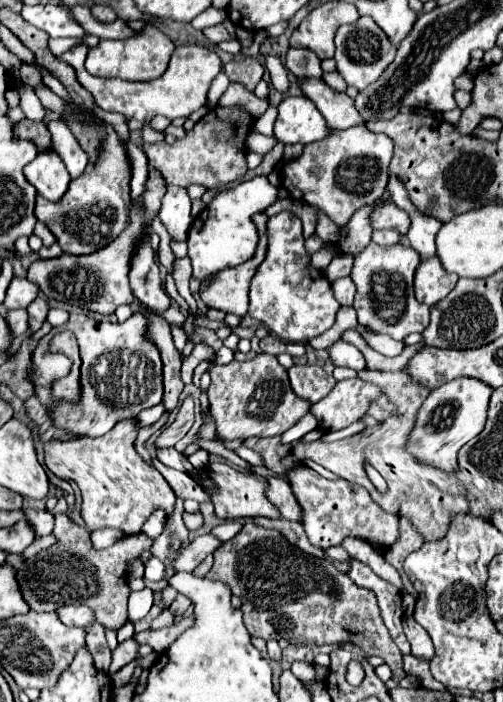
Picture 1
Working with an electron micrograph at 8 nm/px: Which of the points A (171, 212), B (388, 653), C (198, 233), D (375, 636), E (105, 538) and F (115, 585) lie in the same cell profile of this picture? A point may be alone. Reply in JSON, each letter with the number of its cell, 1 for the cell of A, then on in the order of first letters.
{"A":1,"B":2,"C":3,"D":2,"E":4,"F":5}

